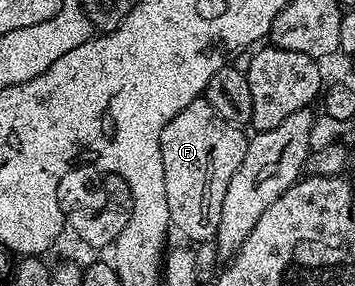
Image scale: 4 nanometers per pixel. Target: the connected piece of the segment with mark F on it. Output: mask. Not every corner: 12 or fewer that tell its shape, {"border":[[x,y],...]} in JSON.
{"border":[[202,97],[162,129],[171,226],[218,233],[245,132]]}

